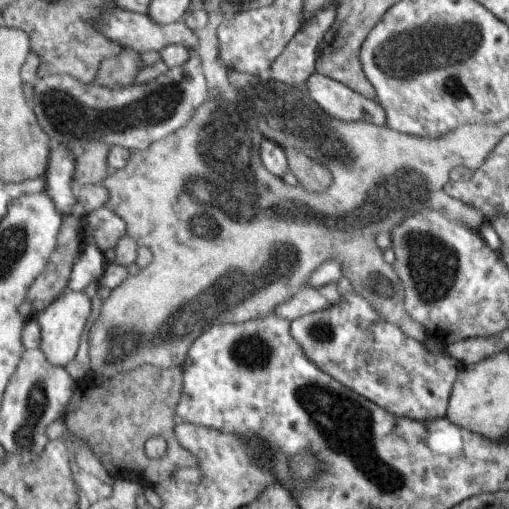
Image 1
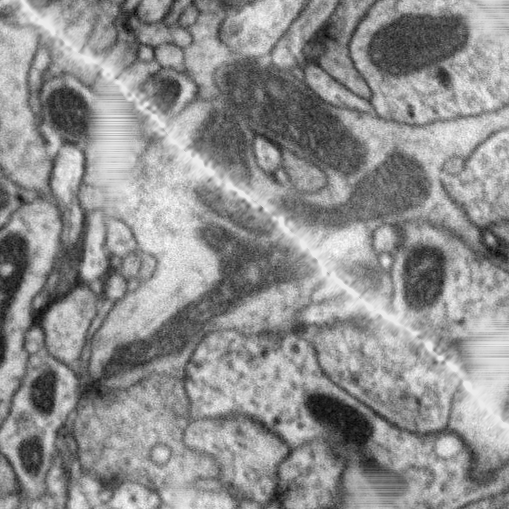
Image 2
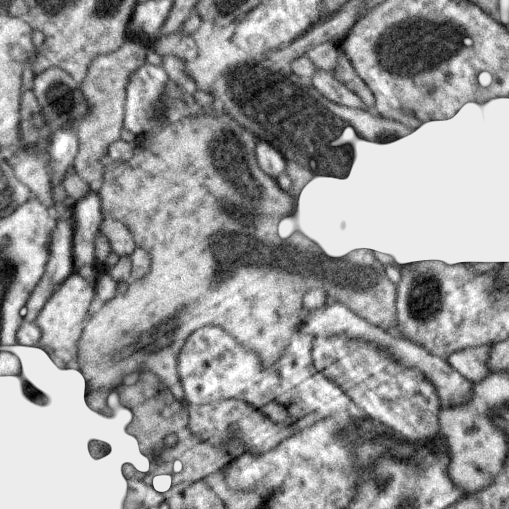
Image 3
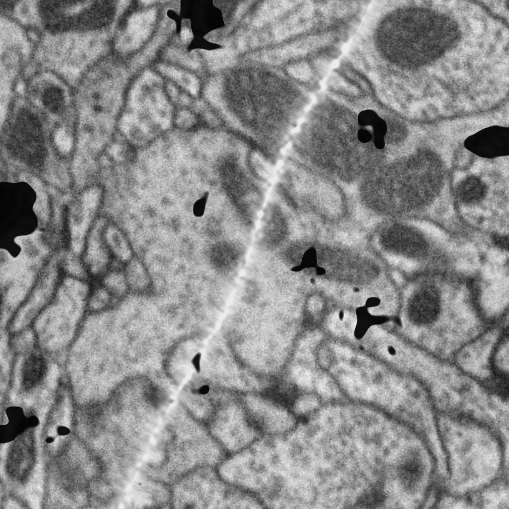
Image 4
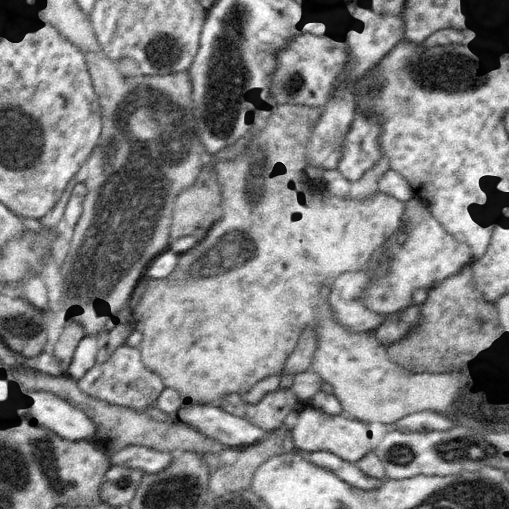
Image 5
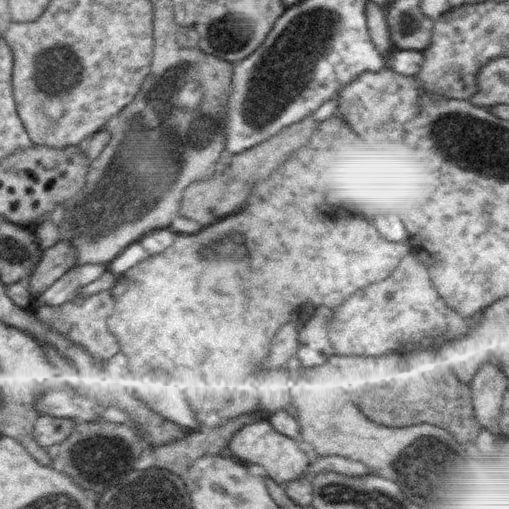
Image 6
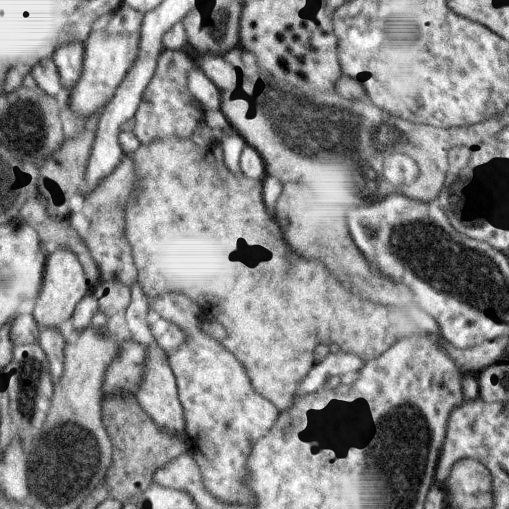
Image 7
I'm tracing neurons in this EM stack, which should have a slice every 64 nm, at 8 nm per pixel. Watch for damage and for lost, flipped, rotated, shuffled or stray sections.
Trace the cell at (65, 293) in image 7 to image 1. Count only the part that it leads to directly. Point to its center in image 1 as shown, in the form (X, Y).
(63, 324)

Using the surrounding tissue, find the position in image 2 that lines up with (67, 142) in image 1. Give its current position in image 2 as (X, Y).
(73, 147)

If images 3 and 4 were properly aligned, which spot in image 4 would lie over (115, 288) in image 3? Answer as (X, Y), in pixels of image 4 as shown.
(112, 294)

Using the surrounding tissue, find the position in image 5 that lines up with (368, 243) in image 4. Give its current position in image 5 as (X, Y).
(231, 146)

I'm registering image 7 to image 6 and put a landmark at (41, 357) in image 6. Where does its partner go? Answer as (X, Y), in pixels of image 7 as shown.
(121, 67)

